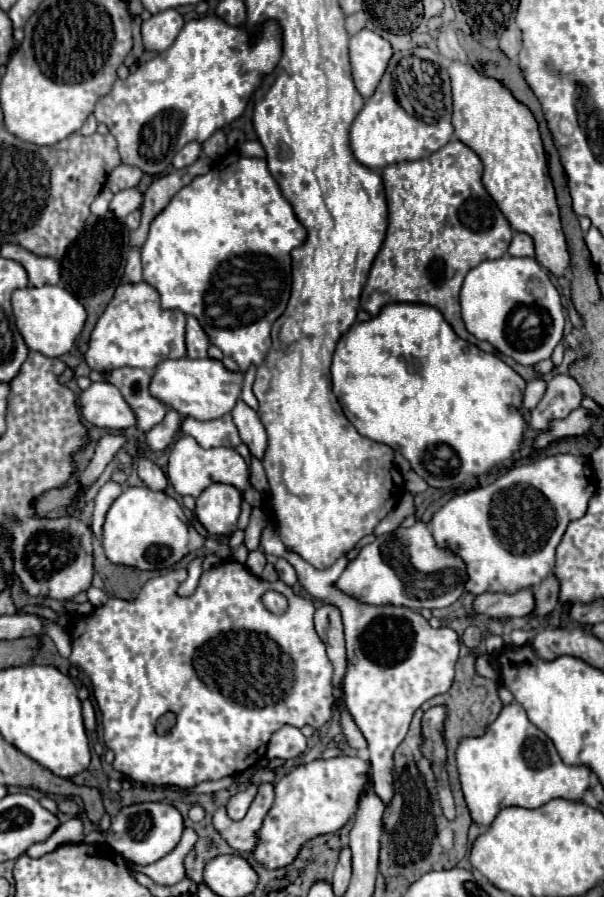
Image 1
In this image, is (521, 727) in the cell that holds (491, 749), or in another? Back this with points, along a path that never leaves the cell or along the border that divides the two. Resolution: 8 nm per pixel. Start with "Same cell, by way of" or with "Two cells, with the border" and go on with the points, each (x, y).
Same cell, by way of (508, 739)

